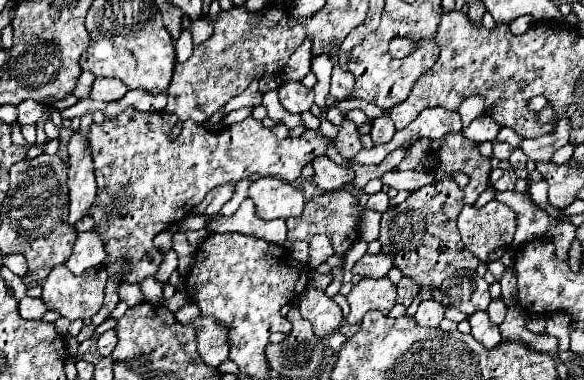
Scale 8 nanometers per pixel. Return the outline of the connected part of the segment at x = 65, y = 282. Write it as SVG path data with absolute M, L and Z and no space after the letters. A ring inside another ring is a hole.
M61 266L61 268L53 268L51 274L47 276L41 298L43 298L45 306L47 306L47 310L55 310L63 318L69 318L69 320L85 320L85 318L95 316L99 312L99 308L103 306L105 284L107 284L105 266L85 270L81 276L75 276L65 266Z

